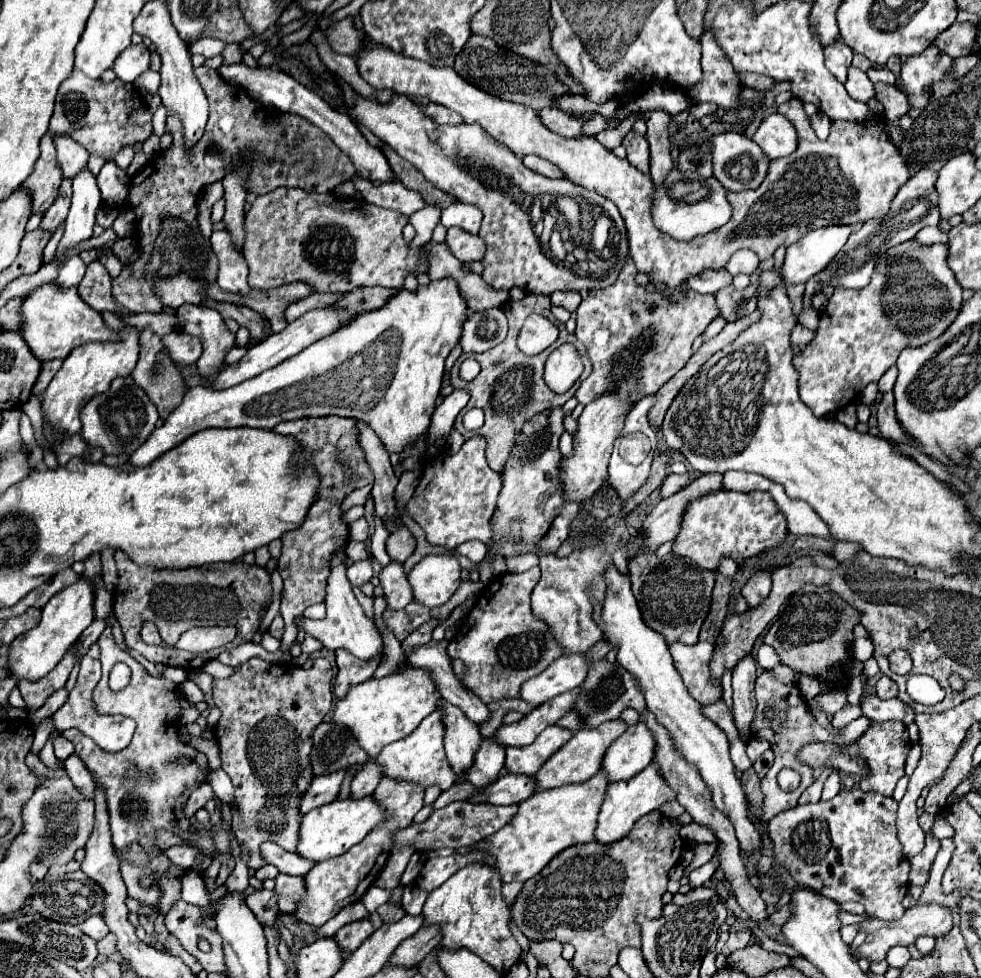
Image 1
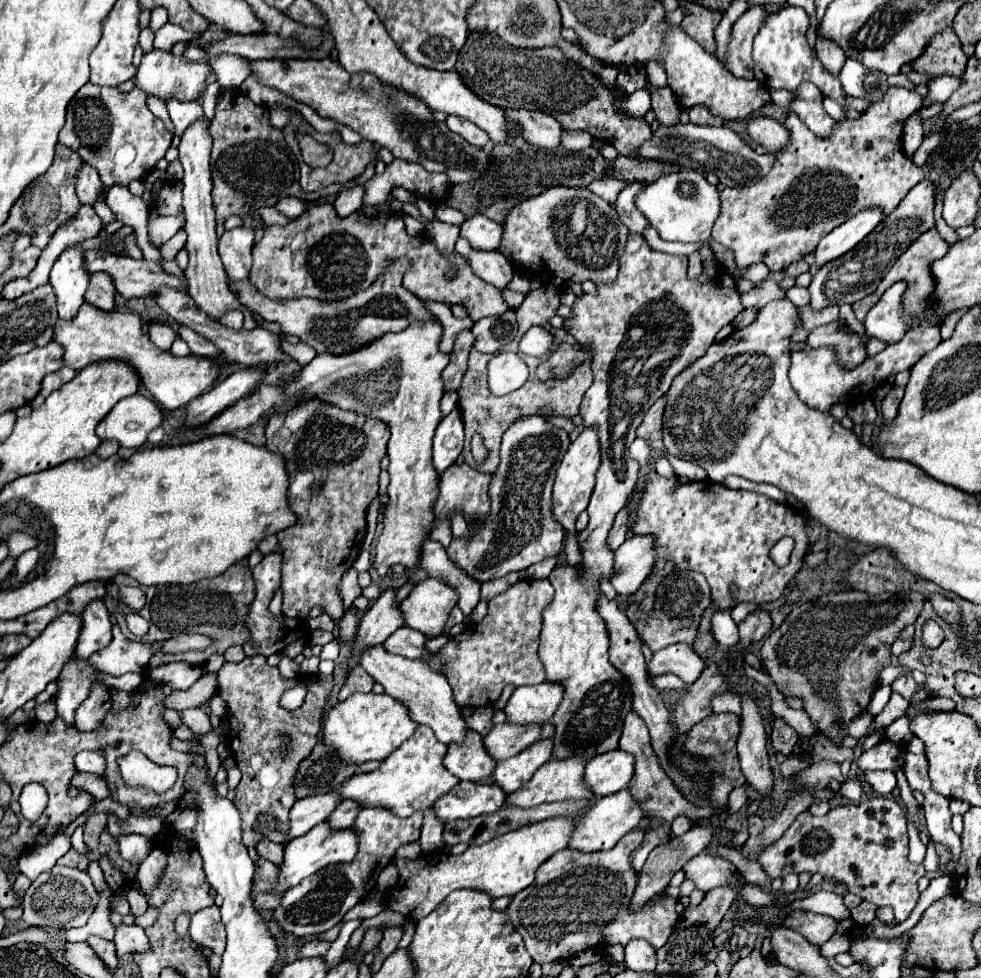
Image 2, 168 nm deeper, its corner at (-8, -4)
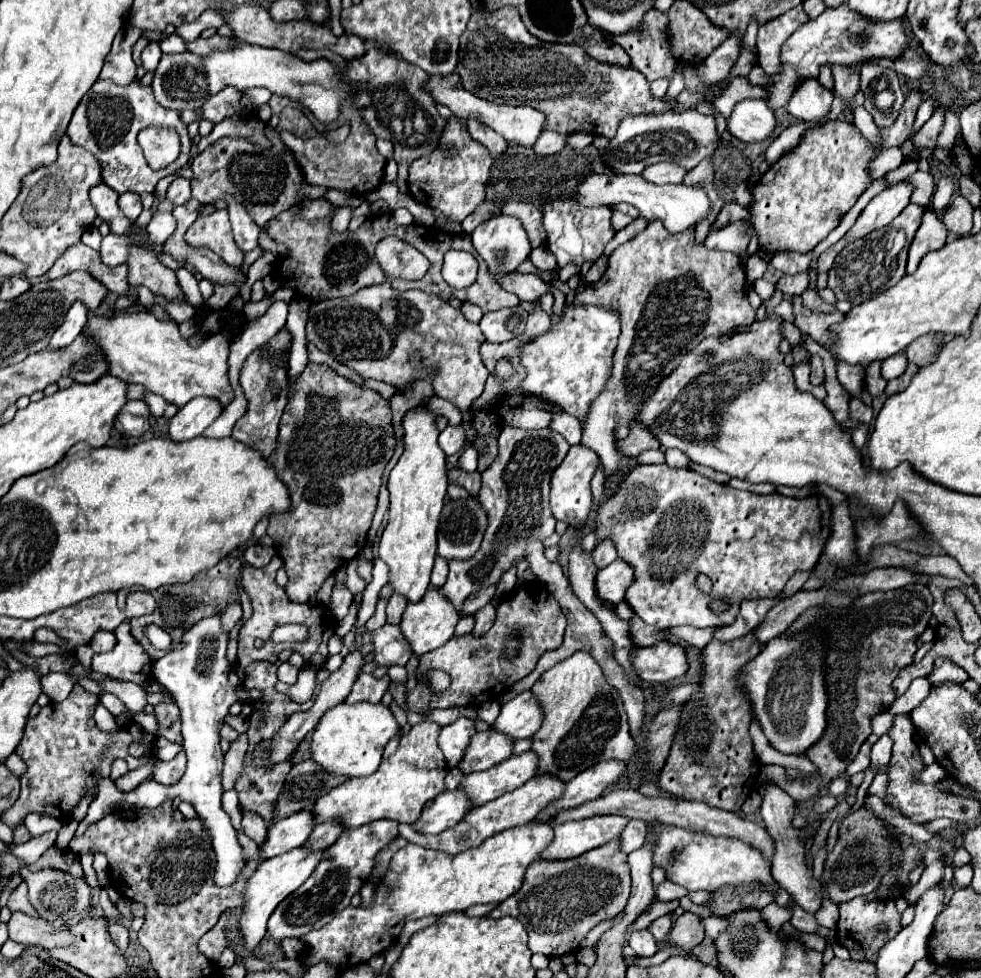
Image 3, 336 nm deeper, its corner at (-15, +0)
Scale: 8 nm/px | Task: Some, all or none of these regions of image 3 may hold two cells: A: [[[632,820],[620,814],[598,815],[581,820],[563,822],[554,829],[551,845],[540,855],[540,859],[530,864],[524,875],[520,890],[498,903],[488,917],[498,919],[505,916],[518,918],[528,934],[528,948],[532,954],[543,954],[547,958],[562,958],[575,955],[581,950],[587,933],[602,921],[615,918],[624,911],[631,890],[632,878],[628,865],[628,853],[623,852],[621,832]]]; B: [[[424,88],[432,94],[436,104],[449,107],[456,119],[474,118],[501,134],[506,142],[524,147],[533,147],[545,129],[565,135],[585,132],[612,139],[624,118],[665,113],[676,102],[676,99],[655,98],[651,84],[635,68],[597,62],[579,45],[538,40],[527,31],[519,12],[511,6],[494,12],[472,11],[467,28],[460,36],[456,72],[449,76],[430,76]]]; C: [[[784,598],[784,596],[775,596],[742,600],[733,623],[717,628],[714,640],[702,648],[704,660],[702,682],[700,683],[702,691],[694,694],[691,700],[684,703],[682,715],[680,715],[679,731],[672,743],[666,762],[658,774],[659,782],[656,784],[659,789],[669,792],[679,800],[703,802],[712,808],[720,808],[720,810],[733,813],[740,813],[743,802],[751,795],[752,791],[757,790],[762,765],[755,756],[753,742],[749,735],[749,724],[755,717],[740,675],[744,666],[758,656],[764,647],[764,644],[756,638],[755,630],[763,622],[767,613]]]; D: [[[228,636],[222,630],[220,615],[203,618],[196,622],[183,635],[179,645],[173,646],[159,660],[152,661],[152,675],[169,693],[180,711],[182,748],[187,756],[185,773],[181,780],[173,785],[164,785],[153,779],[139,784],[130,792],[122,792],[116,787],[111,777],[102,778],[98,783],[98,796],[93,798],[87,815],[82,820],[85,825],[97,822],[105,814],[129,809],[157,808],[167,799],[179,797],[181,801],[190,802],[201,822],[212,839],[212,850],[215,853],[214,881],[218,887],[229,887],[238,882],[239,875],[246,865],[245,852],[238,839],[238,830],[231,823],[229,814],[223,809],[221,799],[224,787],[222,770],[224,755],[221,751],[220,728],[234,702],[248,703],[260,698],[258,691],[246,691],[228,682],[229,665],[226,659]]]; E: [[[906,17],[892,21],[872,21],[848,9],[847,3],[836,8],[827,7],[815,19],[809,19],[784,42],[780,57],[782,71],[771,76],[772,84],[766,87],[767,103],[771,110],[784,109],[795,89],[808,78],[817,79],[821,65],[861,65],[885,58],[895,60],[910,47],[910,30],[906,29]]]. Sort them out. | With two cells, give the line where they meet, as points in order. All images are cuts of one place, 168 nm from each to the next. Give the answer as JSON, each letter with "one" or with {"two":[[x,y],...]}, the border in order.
{"A":{"two":[[619,839],[611,839],[603,845],[566,860],[540,859]]},"B":{"two":[[456,71],[460,84],[474,95],[500,104],[537,107],[547,117],[546,128]]},"C":{"two":[[754,631],[750,630],[733,639],[714,639]]},"D":"one","E":"one"}

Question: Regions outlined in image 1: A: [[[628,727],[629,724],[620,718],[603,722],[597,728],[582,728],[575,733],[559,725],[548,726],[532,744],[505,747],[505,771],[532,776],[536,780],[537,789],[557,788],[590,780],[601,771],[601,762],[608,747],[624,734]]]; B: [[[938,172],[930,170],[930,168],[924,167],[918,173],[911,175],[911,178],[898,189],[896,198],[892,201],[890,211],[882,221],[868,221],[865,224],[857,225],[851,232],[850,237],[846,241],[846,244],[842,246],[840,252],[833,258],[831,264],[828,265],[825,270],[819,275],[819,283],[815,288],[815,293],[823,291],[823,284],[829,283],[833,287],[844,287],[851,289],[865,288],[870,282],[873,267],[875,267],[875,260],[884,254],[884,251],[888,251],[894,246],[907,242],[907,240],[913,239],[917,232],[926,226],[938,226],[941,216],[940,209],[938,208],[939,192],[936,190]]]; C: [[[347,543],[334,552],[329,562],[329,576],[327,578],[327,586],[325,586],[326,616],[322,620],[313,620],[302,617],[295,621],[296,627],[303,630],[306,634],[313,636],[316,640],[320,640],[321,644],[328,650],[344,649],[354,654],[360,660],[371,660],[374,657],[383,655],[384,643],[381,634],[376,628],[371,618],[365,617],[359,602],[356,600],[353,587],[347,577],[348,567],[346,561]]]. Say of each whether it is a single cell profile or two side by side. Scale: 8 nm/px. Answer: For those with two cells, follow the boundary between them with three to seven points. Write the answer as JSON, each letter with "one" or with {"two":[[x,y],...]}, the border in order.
{"A":{"two":[[573,733],[553,754],[533,776]]},"B":"one","C":"one"}

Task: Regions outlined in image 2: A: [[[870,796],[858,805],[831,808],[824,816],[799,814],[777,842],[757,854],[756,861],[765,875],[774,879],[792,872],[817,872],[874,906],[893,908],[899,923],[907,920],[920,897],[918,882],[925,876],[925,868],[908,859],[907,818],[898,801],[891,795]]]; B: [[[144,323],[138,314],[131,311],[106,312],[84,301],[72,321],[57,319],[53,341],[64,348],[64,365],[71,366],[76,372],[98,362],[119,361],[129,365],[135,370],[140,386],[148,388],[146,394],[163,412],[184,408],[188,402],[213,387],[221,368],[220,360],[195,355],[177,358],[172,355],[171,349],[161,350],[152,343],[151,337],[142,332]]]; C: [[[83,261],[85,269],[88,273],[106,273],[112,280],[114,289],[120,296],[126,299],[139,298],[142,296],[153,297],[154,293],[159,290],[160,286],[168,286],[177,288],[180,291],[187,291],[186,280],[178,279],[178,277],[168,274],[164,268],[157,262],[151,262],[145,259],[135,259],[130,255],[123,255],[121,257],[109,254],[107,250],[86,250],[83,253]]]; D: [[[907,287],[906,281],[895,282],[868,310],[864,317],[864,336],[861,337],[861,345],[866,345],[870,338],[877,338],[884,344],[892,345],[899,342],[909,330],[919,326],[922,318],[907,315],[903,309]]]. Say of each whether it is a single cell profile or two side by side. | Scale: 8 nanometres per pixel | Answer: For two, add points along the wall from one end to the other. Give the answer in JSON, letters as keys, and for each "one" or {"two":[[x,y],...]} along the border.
{"A":"one","B":"one","C":"one","D":"one"}

